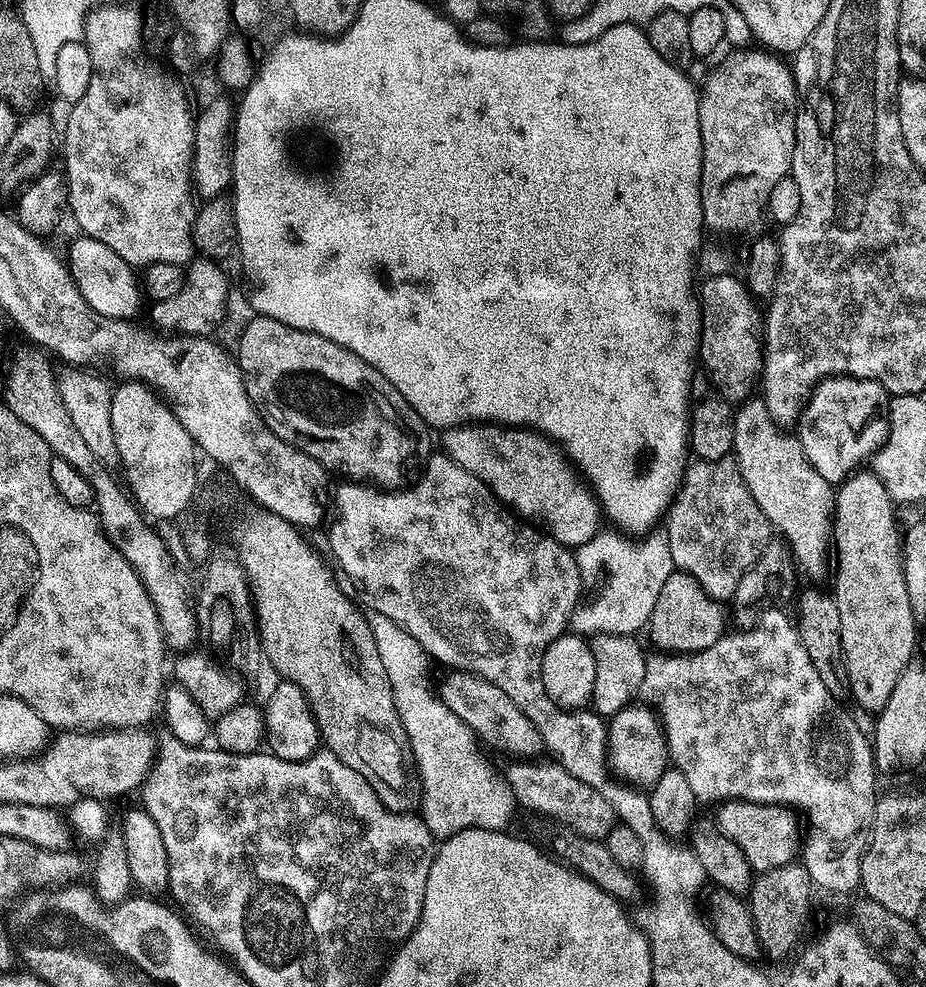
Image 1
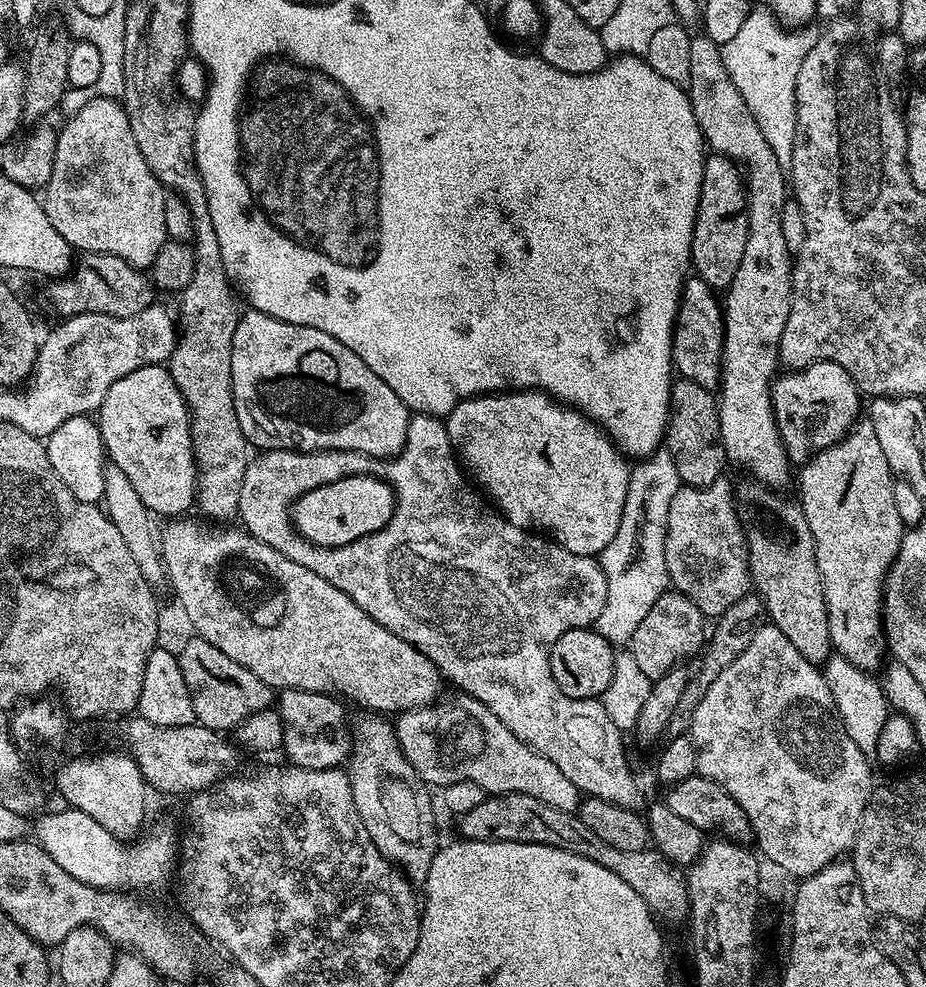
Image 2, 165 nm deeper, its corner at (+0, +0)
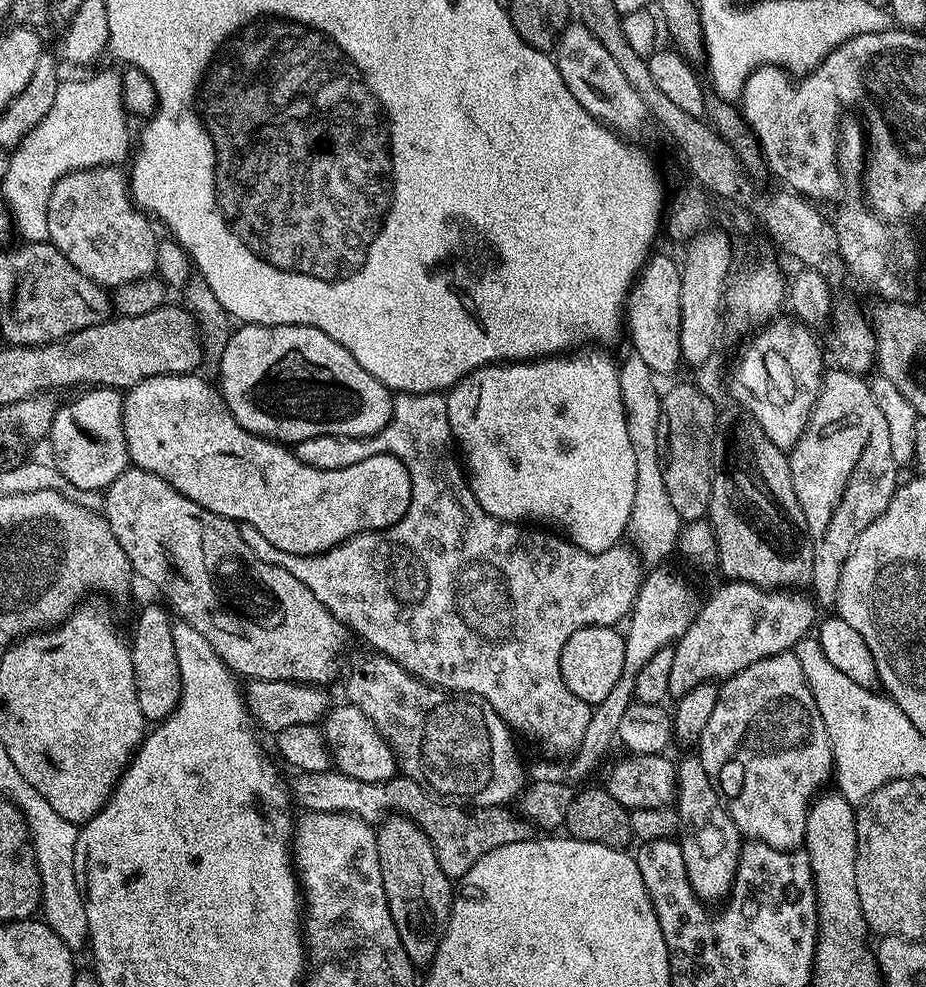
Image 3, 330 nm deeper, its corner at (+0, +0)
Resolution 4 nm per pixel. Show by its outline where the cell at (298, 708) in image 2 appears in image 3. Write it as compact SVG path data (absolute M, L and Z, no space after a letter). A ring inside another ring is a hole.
M341 702L337 708L336 705L329 707L328 715L322 721L322 733L335 771L350 778L358 778L362 782L382 782L397 775L398 765L392 747L388 745L387 740L380 737L380 731L374 726L374 722L370 722L370 718L366 718L366 714L362 714L362 710L358 710L353 704Z

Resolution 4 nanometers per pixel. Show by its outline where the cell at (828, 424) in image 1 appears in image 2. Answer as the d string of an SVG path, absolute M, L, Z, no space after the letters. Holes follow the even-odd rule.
M817 360L802 369L792 370L784 375L781 375L772 385L772 409L788 459L793 465L803 466L817 452L824 452L830 446L834 446L856 427L862 416L860 413L862 393L856 387L856 381L850 373L829 360Z

